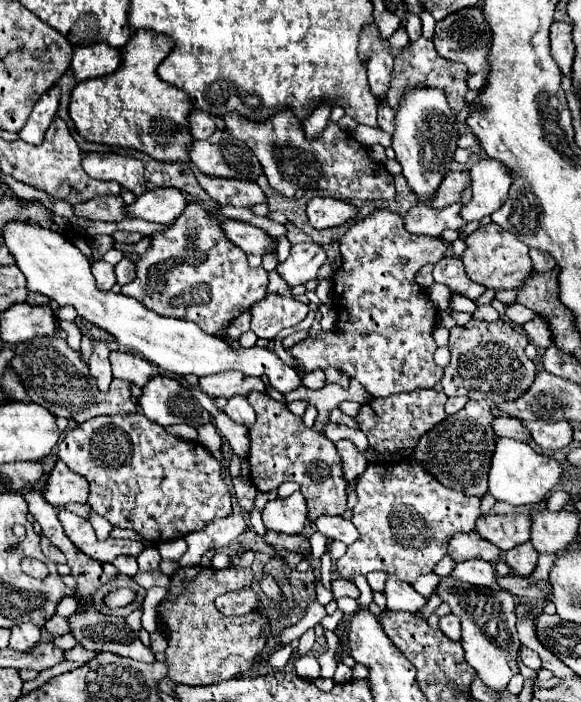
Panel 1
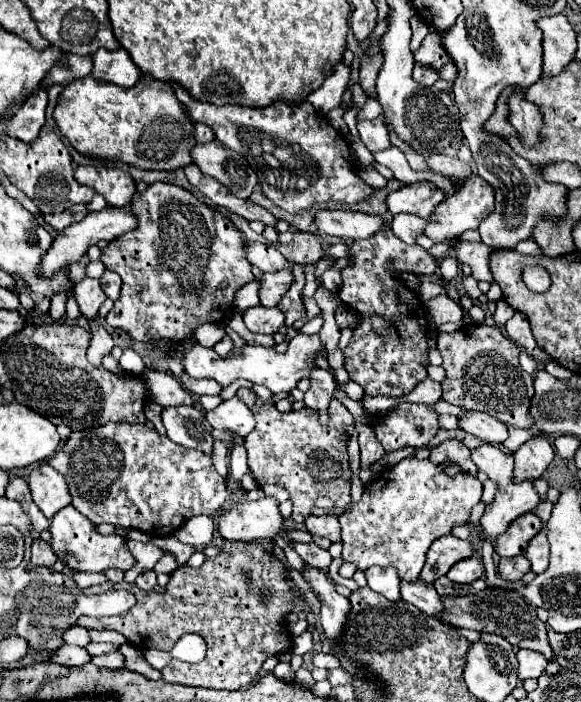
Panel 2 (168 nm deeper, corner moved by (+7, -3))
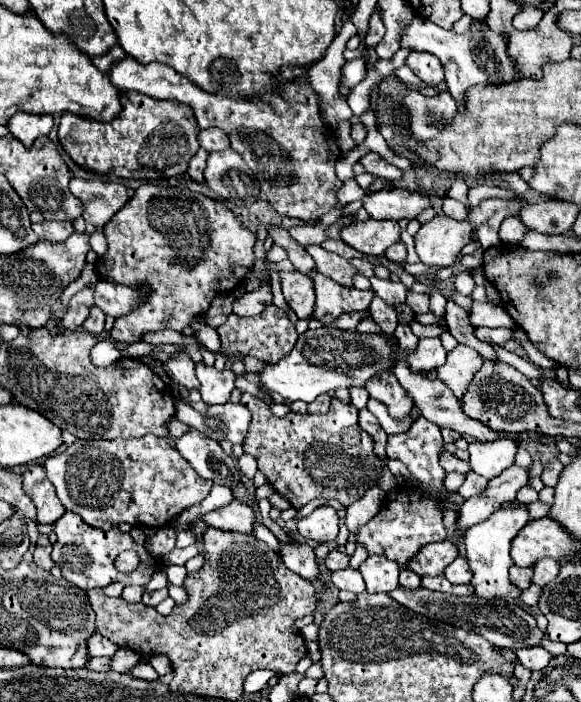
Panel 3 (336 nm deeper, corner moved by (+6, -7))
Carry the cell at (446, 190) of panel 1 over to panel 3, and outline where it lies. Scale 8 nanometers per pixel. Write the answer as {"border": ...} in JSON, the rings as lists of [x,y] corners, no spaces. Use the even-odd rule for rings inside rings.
{"border":[[[394,188],[394,190],[378,190],[372,192],[370,196],[364,198],[364,208],[374,220],[414,220],[418,218],[424,210],[428,210],[430,196],[416,190],[406,190],[406,188]],[[388,196],[388,198],[380,198]],[[384,204],[384,206],[382,206]]]}

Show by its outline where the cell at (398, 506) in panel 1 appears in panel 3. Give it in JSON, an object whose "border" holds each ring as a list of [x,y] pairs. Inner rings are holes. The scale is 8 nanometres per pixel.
{"border":[[[418,418],[408,432],[388,436],[388,458],[402,462],[410,470],[414,484],[404,488],[396,498],[386,498],[380,512],[368,524],[358,528],[356,544],[362,544],[368,554],[386,554],[386,558],[394,560],[400,568],[408,568],[410,558],[414,558],[424,544],[446,540],[442,524],[444,510],[458,514],[460,506],[448,500],[450,492],[444,488],[446,472],[438,464],[443,446],[440,428],[426,418]]]}

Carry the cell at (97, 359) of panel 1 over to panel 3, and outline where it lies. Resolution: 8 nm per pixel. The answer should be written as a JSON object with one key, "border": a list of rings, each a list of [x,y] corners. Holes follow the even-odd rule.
{"border":[[[96,306],[92,308],[88,320],[84,322],[84,328],[86,328],[92,336],[100,336],[100,334],[104,334],[104,314],[100,312],[100,308],[96,308]]]}

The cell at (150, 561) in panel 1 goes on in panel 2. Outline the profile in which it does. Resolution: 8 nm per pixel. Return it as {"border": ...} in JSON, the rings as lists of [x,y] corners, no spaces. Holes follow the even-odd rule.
{"border":[[[147,570],[147,572],[143,572],[141,576],[137,576],[135,584],[137,584],[141,590],[151,592],[151,590],[157,586],[157,576],[155,576],[155,572],[153,572],[153,570]]]}

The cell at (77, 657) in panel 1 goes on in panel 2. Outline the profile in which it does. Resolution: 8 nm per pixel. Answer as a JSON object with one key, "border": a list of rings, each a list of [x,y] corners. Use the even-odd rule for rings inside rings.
{"border":[[[117,650],[117,652],[111,652],[111,654],[105,654],[105,656],[95,656],[91,660],[95,666],[99,668],[107,668],[107,670],[119,670],[125,666],[125,656]]]}

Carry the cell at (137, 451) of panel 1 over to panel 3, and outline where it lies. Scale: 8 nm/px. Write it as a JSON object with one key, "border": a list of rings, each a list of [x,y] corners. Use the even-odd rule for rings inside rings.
{"border":[[[154,434],[130,440],[76,440],[62,454],[50,456],[44,468],[66,510],[100,530],[122,522],[134,528],[164,528],[186,508],[202,502],[212,488],[166,438]]]}

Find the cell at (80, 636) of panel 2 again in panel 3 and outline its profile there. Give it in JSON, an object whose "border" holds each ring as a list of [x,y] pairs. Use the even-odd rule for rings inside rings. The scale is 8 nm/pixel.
{"border":[[[92,634],[90,642],[88,642],[88,652],[90,656],[112,656],[118,650],[116,644],[112,644],[110,640],[106,640],[100,634]]]}

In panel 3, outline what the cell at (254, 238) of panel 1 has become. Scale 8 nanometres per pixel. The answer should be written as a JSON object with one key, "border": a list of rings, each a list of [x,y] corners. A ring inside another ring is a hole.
{"border":[[[278,272],[280,274],[280,286],[286,302],[296,312],[298,318],[306,318],[314,310],[314,284],[308,276],[302,276],[300,272]]]}

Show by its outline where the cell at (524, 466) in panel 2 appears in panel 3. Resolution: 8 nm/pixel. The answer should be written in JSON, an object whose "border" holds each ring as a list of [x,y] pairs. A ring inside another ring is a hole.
{"border":[[[510,466],[502,476],[492,478],[482,494],[468,498],[458,516],[458,530],[466,532],[470,526],[486,520],[494,510],[498,510],[504,502],[514,502],[516,494],[522,486],[530,484],[530,468]]]}

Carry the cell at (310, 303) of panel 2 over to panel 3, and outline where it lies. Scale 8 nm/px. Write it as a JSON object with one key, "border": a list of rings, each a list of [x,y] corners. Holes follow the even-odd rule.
{"border":[[[396,364],[394,366],[394,374],[396,378],[400,380],[400,384],[408,390],[408,394],[412,396],[414,404],[420,408],[420,416],[432,420],[434,424],[438,424],[440,428],[450,428],[450,430],[456,430],[460,434],[468,434],[468,436],[474,436],[478,442],[490,442],[490,440],[500,440],[504,438],[506,434],[504,432],[494,432],[492,428],[486,428],[486,424],[478,424],[478,420],[470,418],[464,414],[458,398],[454,396],[454,392],[446,386],[444,380],[426,380],[422,376],[414,376],[414,372],[410,372],[410,368],[406,368],[406,364]]]}

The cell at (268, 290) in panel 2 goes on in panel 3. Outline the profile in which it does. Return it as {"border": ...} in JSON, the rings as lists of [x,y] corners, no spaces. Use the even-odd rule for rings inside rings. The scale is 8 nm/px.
{"border":[[[270,280],[262,282],[262,286],[252,290],[252,292],[244,292],[234,302],[234,314],[256,316],[256,314],[260,314],[266,308],[266,304],[272,304],[272,286],[270,286]]]}

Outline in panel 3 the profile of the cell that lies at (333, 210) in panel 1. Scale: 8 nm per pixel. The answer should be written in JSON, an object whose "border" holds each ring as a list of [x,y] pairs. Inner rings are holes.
{"border":[[[354,220],[340,230],[340,240],[362,254],[378,256],[384,254],[390,244],[400,240],[400,228],[398,222],[390,220]]]}

